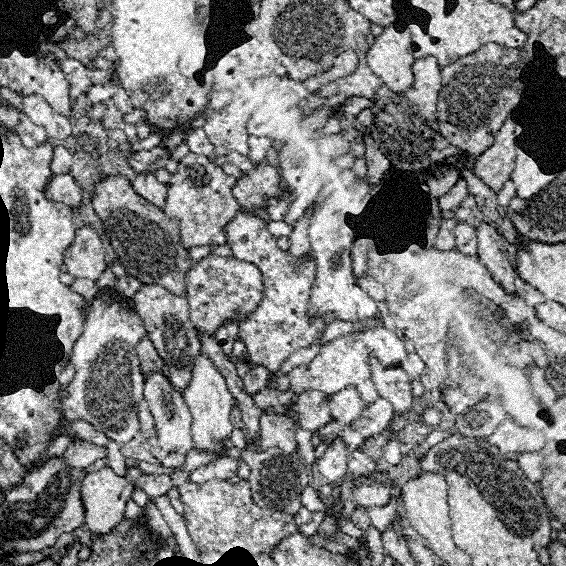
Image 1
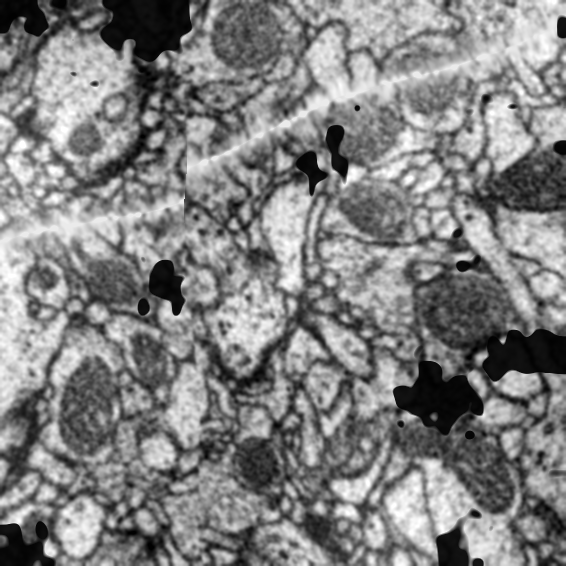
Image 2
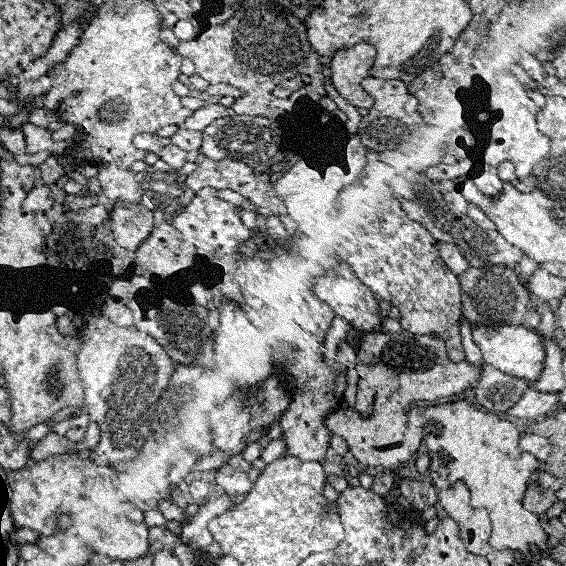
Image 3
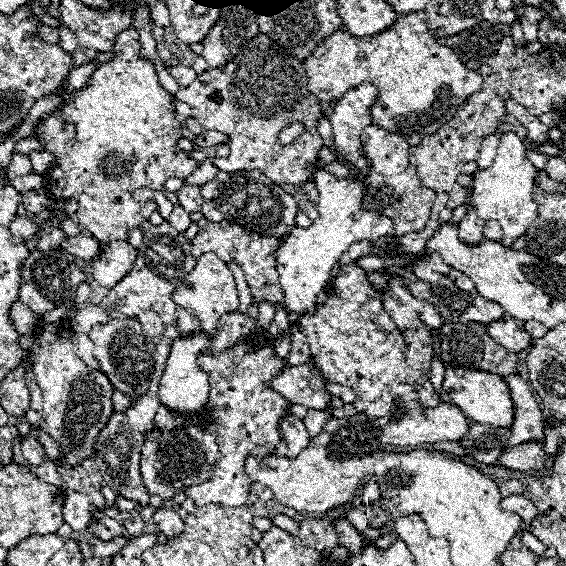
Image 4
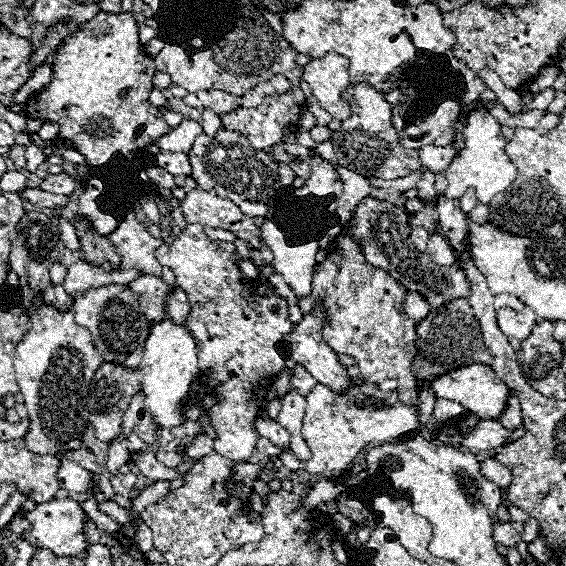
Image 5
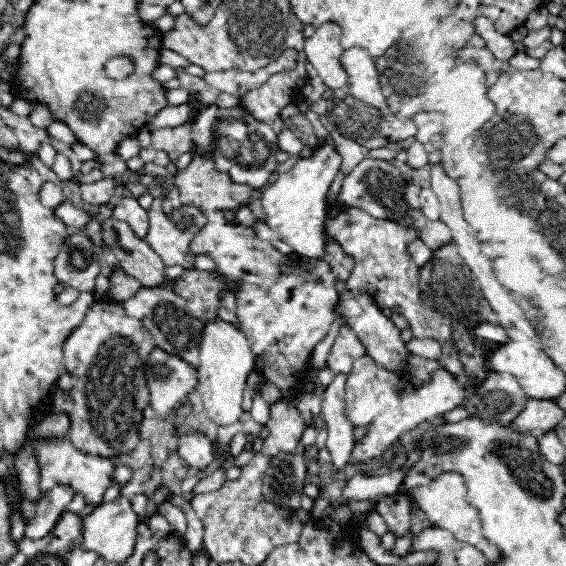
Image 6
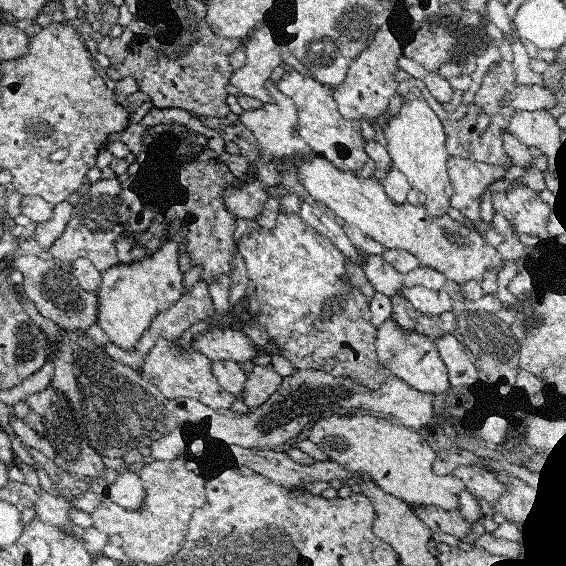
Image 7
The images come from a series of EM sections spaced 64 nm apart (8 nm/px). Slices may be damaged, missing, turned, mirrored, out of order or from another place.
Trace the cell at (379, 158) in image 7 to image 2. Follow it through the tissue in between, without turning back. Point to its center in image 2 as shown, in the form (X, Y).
(431, 176)

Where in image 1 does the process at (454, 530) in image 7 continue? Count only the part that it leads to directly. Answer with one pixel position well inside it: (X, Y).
(565, 557)

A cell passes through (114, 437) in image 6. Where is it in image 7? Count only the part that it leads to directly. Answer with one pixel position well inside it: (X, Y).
(15, 349)

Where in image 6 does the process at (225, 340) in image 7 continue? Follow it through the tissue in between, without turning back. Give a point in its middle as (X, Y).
(383, 341)

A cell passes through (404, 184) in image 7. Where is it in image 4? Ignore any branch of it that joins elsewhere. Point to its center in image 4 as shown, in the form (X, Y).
(471, 232)

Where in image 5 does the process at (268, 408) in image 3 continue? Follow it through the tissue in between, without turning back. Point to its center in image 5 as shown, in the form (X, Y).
(145, 427)

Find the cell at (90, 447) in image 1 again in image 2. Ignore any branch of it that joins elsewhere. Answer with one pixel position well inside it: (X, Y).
(48, 494)

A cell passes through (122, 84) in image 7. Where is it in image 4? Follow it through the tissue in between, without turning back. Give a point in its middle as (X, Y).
(207, 139)

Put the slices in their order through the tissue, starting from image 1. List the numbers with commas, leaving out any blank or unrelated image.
1, 2, 6, 5, 3, 4, 7

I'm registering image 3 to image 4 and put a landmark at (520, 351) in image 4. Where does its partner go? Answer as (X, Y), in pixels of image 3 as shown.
(548, 296)

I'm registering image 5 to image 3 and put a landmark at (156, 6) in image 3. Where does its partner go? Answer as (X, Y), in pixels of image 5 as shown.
(133, 21)

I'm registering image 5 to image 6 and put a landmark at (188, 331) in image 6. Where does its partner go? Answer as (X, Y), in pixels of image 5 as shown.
(134, 341)

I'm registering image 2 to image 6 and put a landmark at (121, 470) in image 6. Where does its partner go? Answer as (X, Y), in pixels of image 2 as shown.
(86, 472)

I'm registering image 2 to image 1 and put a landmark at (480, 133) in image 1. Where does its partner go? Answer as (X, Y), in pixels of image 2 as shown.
(446, 116)

